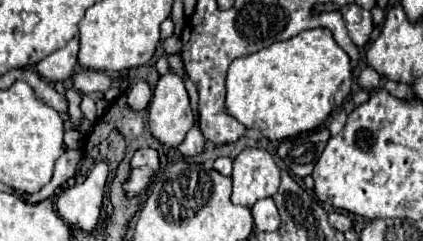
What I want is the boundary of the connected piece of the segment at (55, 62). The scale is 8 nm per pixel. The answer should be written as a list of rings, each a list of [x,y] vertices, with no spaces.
[[[72,38],[64,48],[40,60],[36,64],[36,72],[50,82],[64,82],[72,76],[72,72],[78,66],[76,56],[78,56],[78,38]]]

